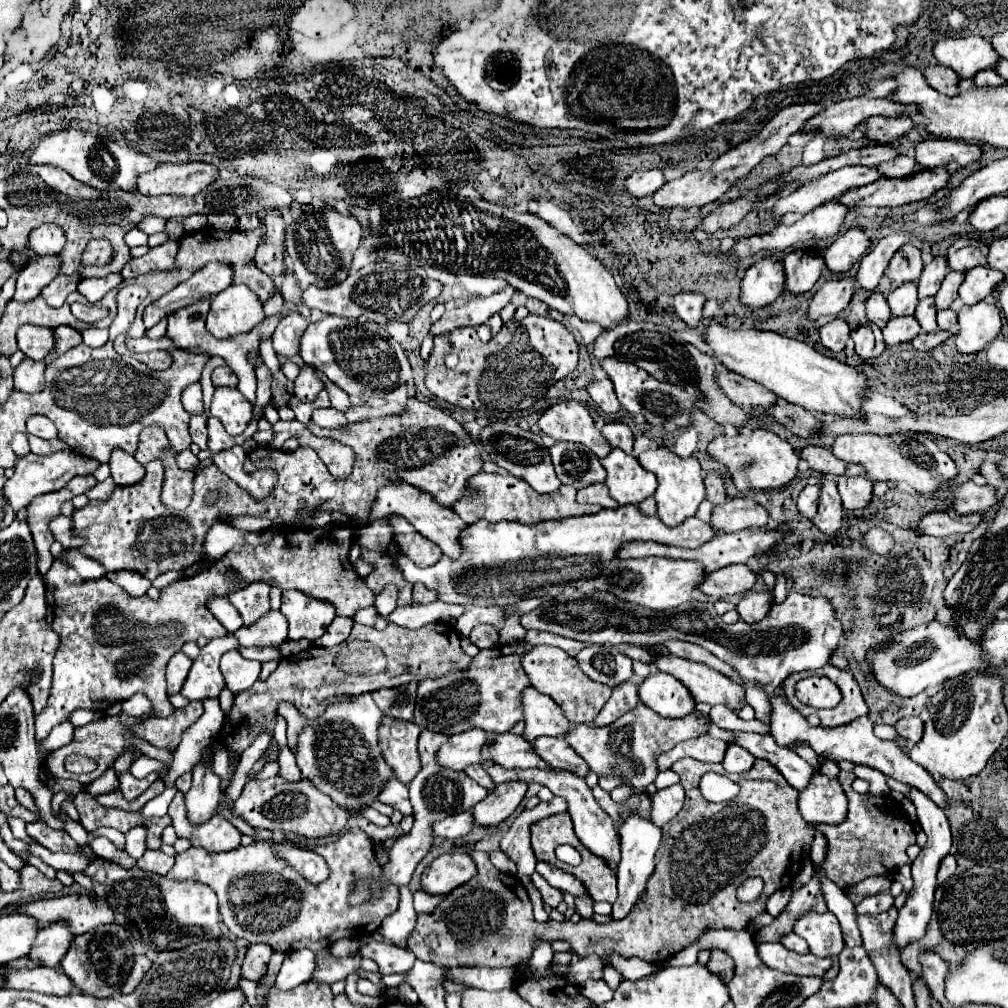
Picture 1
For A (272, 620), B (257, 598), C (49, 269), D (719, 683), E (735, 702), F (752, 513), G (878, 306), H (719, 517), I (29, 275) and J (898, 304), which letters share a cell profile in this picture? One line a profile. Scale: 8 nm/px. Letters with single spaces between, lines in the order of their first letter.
A
B
C I
D E
F H
G
J

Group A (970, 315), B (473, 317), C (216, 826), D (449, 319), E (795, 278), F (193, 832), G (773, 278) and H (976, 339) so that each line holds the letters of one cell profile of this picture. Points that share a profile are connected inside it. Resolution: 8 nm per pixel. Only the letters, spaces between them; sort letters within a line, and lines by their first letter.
A H
B D
C F
E
G

